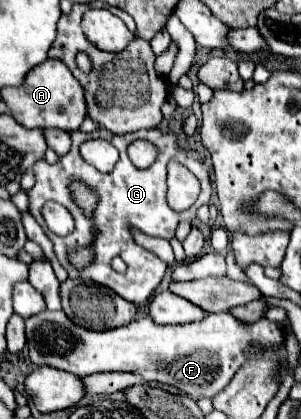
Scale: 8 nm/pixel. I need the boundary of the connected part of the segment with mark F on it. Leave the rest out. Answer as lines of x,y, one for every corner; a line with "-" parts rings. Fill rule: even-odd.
40,311
26,319
26,337
32,337
30,359
34,365
50,365
78,377
100,371
138,373
144,381
158,381
178,387
192,399
214,397
242,365
246,343
262,343
262,347
282,347
282,331
278,323
260,319
256,333
242,327
230,313
210,313
206,321
188,325
158,325
150,315
128,325
90,331
72,323
64,311

